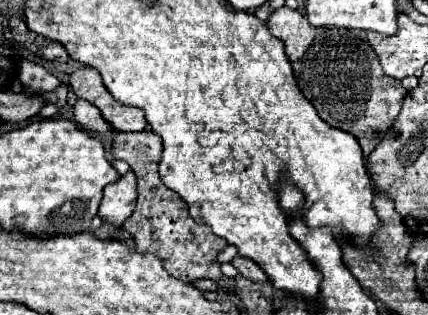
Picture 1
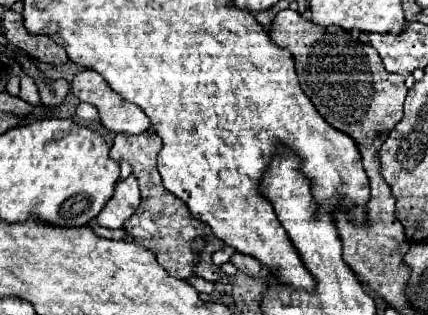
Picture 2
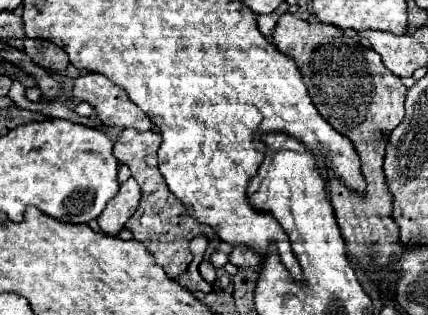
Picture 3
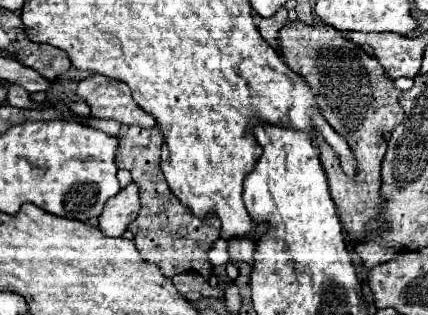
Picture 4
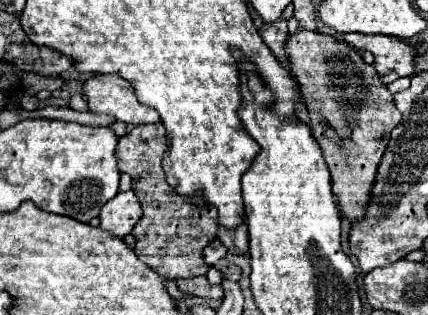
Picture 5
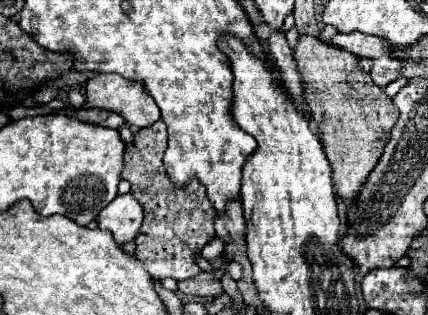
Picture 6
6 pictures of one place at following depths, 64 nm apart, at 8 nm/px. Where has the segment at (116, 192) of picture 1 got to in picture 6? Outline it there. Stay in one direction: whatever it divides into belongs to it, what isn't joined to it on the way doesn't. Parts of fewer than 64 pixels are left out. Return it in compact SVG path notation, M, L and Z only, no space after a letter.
M130 192L116 196L116 200L112 200L98 214L98 228L112 232L118 244L134 240L140 224L142 224L142 206Z

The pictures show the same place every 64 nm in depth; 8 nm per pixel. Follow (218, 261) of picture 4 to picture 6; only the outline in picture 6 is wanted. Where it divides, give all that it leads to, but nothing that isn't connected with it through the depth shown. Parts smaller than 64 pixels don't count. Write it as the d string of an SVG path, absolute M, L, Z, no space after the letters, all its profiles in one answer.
M210 240L204 248L202 248L202 258L206 258L208 262L212 262L214 258L218 258L222 254L222 242L220 240Z

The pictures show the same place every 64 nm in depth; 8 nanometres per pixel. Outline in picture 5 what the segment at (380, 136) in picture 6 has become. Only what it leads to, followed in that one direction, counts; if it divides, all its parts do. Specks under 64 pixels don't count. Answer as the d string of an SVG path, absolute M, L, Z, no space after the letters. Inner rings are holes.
M298 28L296 34L288 34L286 58L290 62L290 74L298 80L300 90L306 96L308 112L310 112L312 120L318 124L318 134L314 134L314 136L320 140L324 160L330 168L332 192L336 196L338 208L348 218L348 222L354 224L364 218L364 210L368 208L368 200L370 200L370 192L374 188L380 158L386 152L386 146L390 142L390 132L398 126L398 122L402 120L402 114L394 106L394 96L388 90L388 86L380 84L380 76L376 76L374 64L366 64L362 54L356 48L340 42L336 36ZM324 124L328 124L336 130L336 134L342 138L342 146L334 146L326 136L322 138L320 130L324 132Z

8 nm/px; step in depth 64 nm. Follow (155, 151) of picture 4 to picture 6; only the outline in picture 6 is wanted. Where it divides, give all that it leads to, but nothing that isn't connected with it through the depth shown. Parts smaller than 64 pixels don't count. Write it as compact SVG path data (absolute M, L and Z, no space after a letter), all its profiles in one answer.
M162 120L140 128L134 134L134 142L126 144L122 178L132 184L132 196L144 208L144 222L136 234L134 256L156 280L186 280L202 272L202 268L196 264L196 256L214 238L216 210L206 196L206 188L198 180L192 180L184 188L178 188L168 180L162 164L166 144L166 124Z

